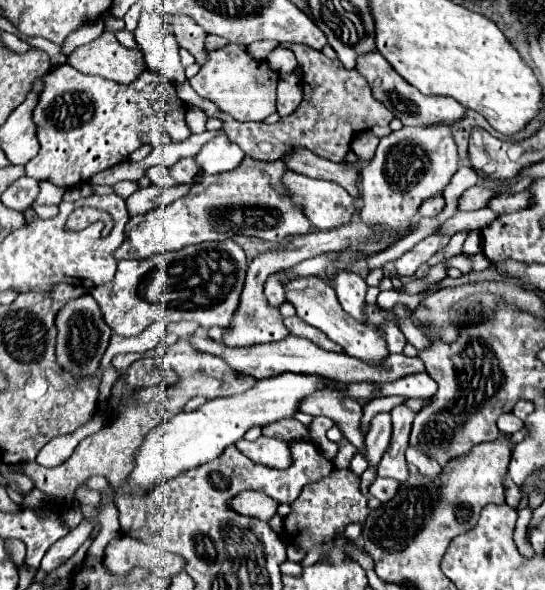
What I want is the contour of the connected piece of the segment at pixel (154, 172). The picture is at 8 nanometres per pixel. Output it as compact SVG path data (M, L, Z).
M152 166L152 168L146 172L146 176L148 176L152 182L156 182L160 188L172 188L172 186L178 184L178 182L170 176L170 170L168 170L168 168L162 168L162 170L160 170L158 166L156 166L156 168Z

